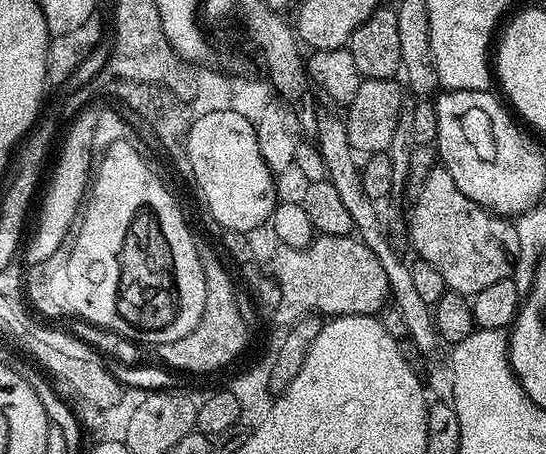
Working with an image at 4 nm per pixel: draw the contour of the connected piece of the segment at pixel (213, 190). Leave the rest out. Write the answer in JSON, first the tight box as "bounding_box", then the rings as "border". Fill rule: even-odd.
{"bounding_box":[189,112,277,231],"border":[[[214,112],[195,120],[189,135],[190,165],[193,166],[192,179],[200,186],[204,194],[204,203],[208,211],[221,223],[221,228],[252,231],[267,224],[272,218],[272,211],[277,205],[276,183],[274,172],[268,167],[259,149],[258,137],[250,121],[234,112]]]}

